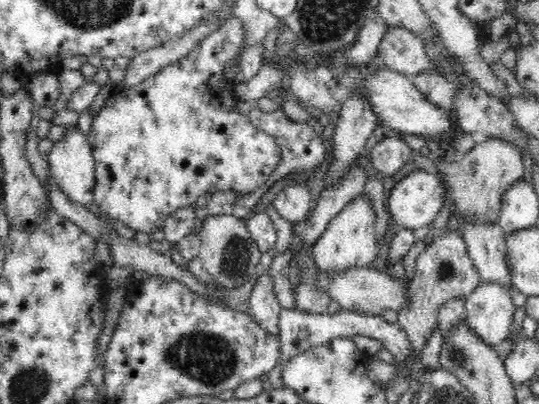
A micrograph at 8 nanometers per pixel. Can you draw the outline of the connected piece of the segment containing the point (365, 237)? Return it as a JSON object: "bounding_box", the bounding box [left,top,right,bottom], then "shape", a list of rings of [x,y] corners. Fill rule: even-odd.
{"bounding_box":[310,191,384,271],"shape":[[[362,191],[346,204],[336,216],[333,216],[328,228],[310,249],[315,263],[322,271],[382,266],[384,246],[377,240],[376,212],[372,202],[368,199],[368,194]]]}

